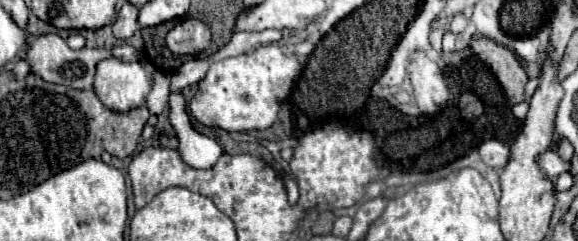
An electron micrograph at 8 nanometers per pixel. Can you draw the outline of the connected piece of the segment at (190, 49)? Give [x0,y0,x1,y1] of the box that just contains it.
[166,19,211,57]

